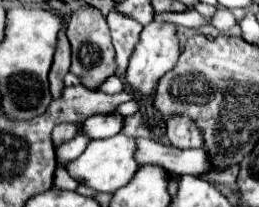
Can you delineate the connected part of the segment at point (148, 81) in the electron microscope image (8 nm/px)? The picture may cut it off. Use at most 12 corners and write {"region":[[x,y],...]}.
{"region":[[148,23],[130,57],[128,85],[152,97],[180,55],[176,27]]}

